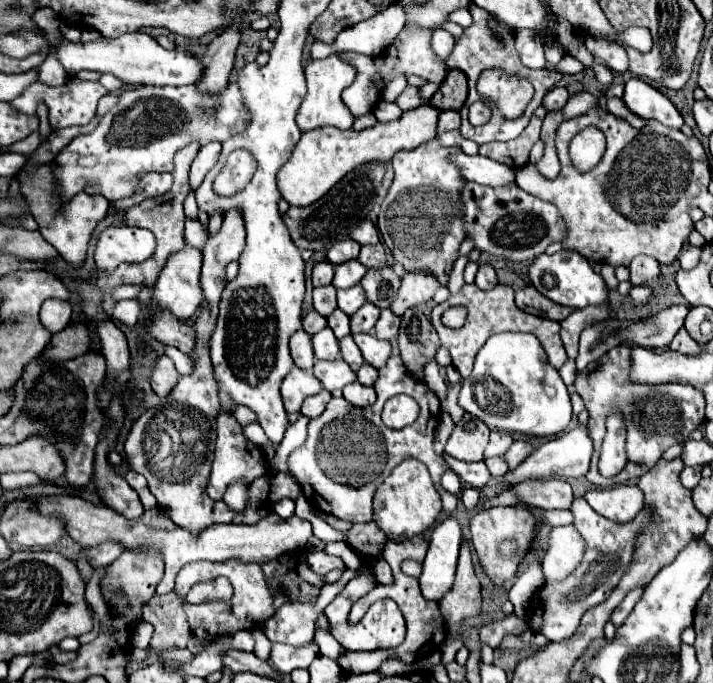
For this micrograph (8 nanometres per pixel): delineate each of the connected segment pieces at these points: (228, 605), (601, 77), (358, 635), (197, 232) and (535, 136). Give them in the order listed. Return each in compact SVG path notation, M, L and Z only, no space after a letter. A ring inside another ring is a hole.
M225 560L225 562L197 562L197 564L189 564L189 566L185 566L185 568L183 568L181 572L179 572L179 576L177 576L177 584L175 584L175 592L177 592L177 596L179 596L181 600L185 600L185 602L183 602L183 610L185 610L187 618L189 618L189 622L191 622L191 630L193 630L193 632L207 632L207 638L213 638L213 636L215 636L217 632L231 632L231 634L233 634L233 632L237 632L237 630L247 630L247 628L253 628L253 626L259 626L261 622L265 622L265 618L271 618L271 616L273 616L273 612L275 612L275 608L273 608L273 596L269 594L269 588L265 586L265 578L261 578L261 566L259 566L259 564L255 564L255 562L243 562L243 560ZM219 576L225 576L225 578L229 578L229 582L231 582L231 586L233 586L233 590L235 590L235 594L233 594L233 598L231 598L229 602L205 602L205 604L189 604L189 602L185 600L185 598L187 598L187 590L189 590L189 588L193 586L193 584L197 584L197 582L203 582L203 580L215 580L215 578L219 578Z
M602 64L592 66L597 80L604 85L611 85L613 83L613 75L609 68Z
M359 574L353 580L349 580L349 584L345 586L345 590L325 608L325 614L331 620L331 632L335 634L335 638L349 651L372 651L395 648L405 640L405 620L403 620L401 610L395 606L395 602L383 602L381 600L381 602L373 604L369 608L369 612L357 624L351 624L347 620L349 612L351 612L351 606L355 604L355 600L359 600L363 594L367 594L373 586L375 586L375 582L373 582L371 574Z
M197 218L185 222L185 242L195 248L203 248L207 238L207 226L203 226Z
M539 106L531 116L529 126L515 140L483 144L483 146L479 146L479 154L487 156L487 158L493 158L501 164L507 164L509 168L525 166L529 162L531 146L539 140L539 132L541 132L541 124L543 124L545 114L547 114L547 110L543 106Z

